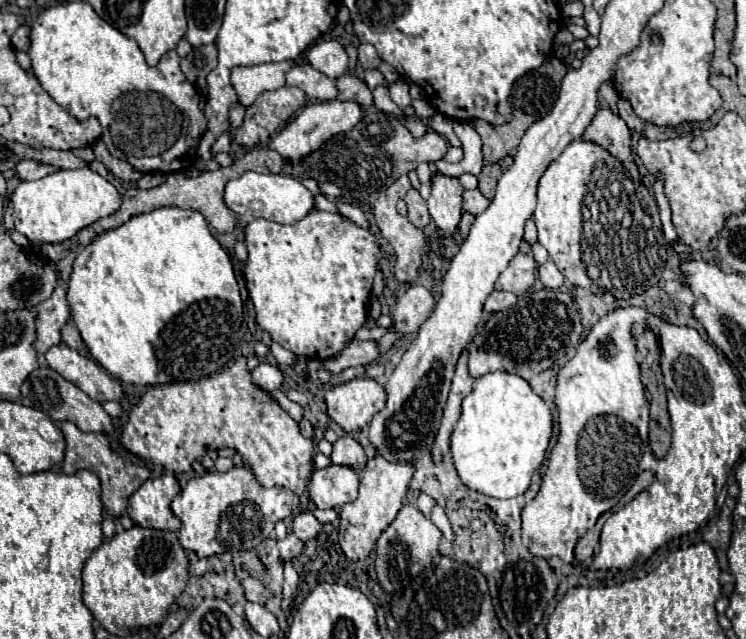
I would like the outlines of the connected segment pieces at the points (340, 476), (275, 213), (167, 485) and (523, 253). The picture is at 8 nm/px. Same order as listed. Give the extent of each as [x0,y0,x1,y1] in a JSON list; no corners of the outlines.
[[308,466,360,512],[224,172,314,224],[128,474,182,532],[496,240,536,292]]

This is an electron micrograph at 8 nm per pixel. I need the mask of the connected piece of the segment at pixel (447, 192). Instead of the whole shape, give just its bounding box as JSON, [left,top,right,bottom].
[428,176,462,238]

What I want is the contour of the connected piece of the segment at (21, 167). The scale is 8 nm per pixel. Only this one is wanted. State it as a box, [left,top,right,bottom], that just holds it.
[16,160,62,180]

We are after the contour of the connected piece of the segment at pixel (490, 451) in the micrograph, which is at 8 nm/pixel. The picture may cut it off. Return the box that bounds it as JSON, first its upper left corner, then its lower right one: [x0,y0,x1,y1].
[452,372,552,498]

